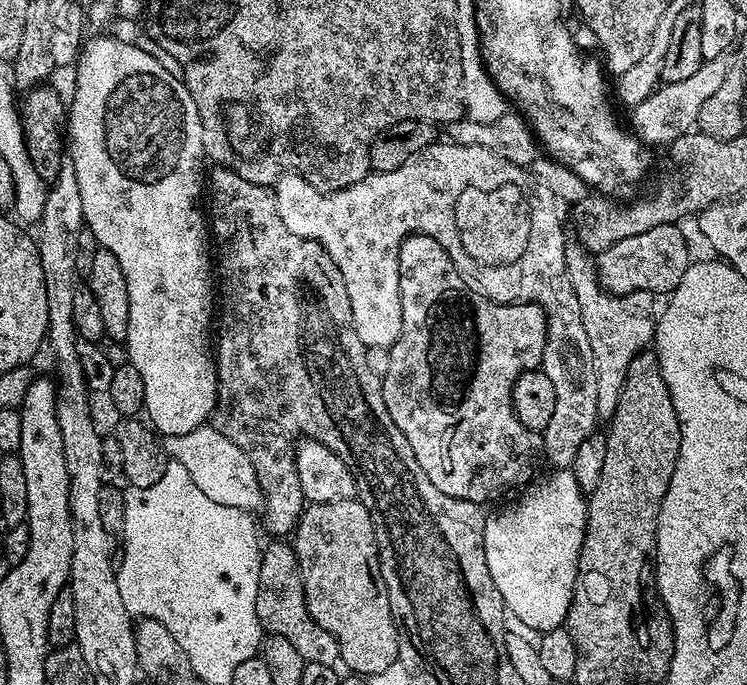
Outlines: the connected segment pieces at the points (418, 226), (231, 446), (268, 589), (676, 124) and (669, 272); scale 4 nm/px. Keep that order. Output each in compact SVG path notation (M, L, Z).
M433 142L429 148L414 154L410 162L398 166L398 170L386 170L385 172L369 172L362 182L354 182L349 188L343 188L337 192L319 192L313 184L308 183L305 176L299 172L289 172L280 177L274 185L274 195L276 197L276 209L278 218L282 218L282 223L286 225L286 230L293 234L298 234L304 240L313 240L322 245L326 254L334 258L334 266L342 270L342 282L346 282L346 294L350 298L350 310L352 311L352 321L354 330L358 338L362 338L365 348L391 348L393 342L400 337L400 275L398 274L398 258L400 257L400 244L408 236L432 236L438 246L450 254L450 262L456 264L456 269L461 278L480 296L485 296L496 304L536 304L544 312L546 318L546 350L544 351L544 363L542 371L554 382L554 415L550 418L550 426L546 426L543 432L544 451L543 455L560 470L571 469L574 458L578 454L578 446L586 442L586 438L591 432L597 431L598 417L598 374L594 370L594 350L590 350L590 338L586 338L586 326L582 326L582 310L578 306L578 294L568 277L568 267L566 266L566 254L564 246L564 228L560 225L561 205L556 199L556 195L550 190L548 184L543 184L537 180L528 168L519 168L517 164L511 164L509 160L502 159L498 154L486 150L482 146L462 146L451 142Z
M205 422L199 428L190 430L190 434L163 437L165 452L171 459L186 466L186 474L194 478L194 486L206 494L213 502L222 502L222 506L234 506L245 510L259 509L264 502L264 492L259 488L258 476L250 460L226 434L222 434L211 423Z
M274 542L263 549L258 574L258 598L256 609L261 629L273 636L286 638L305 662L322 662L322 666L333 666L340 660L338 642L322 626L318 626L308 613L308 601L304 599L304 583L298 566L296 549L291 543Z
M723 59L705 60L702 67L683 82L661 83L656 91L650 94L650 98L646 98L646 102L631 109L631 131L635 132L648 146L672 144L679 136L687 137L697 127L700 111L706 103L706 98L710 98L710 94L714 94L722 86L722 82L726 82L726 74L730 68L724 63Z
M680 224L654 226L654 230L646 230L646 234L634 234L634 238L622 238L622 242L614 242L614 246L599 252L595 261L596 277L600 279L601 288L614 296L625 296L631 292L672 293L678 286L678 282L682 282L682 274L686 274L690 263L688 240L684 237L682 229Z

